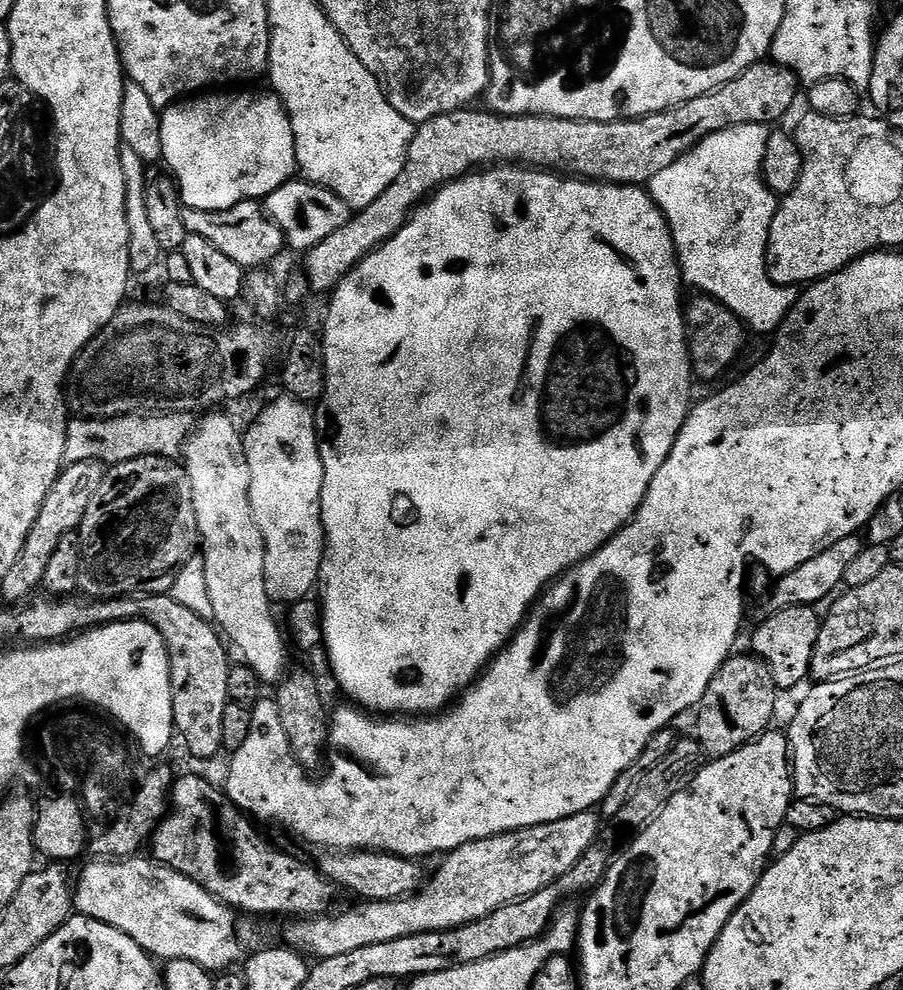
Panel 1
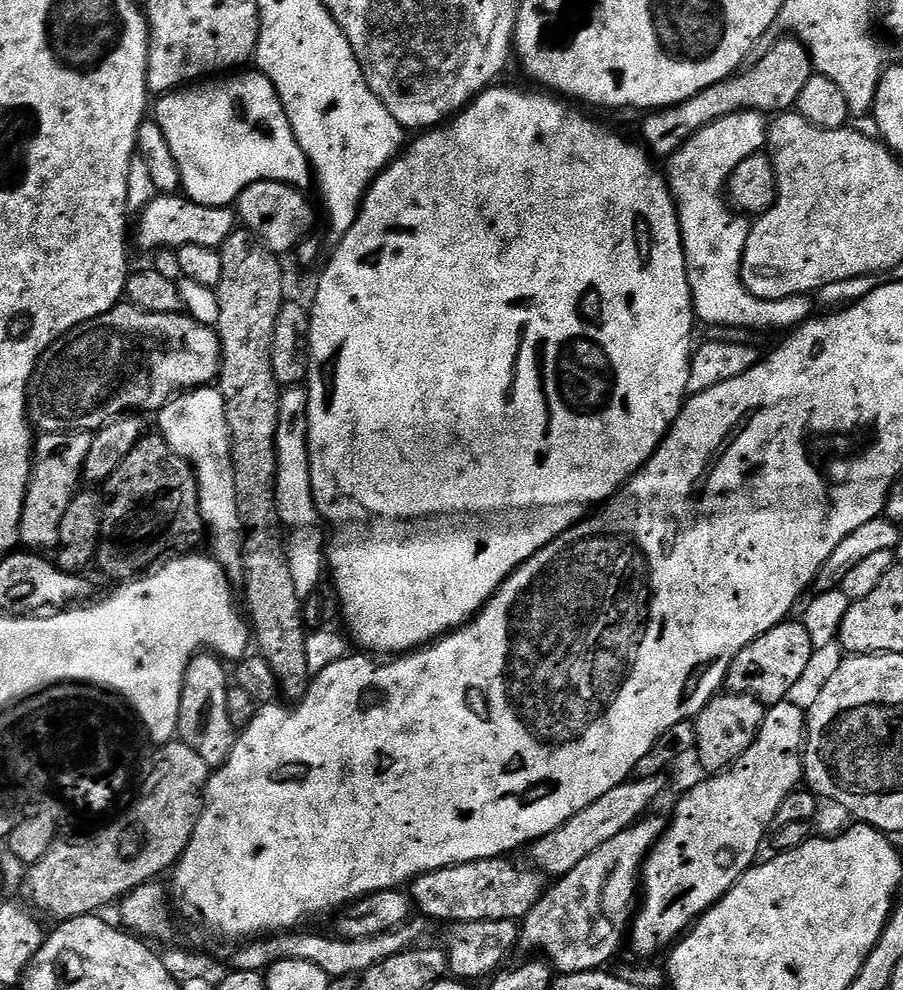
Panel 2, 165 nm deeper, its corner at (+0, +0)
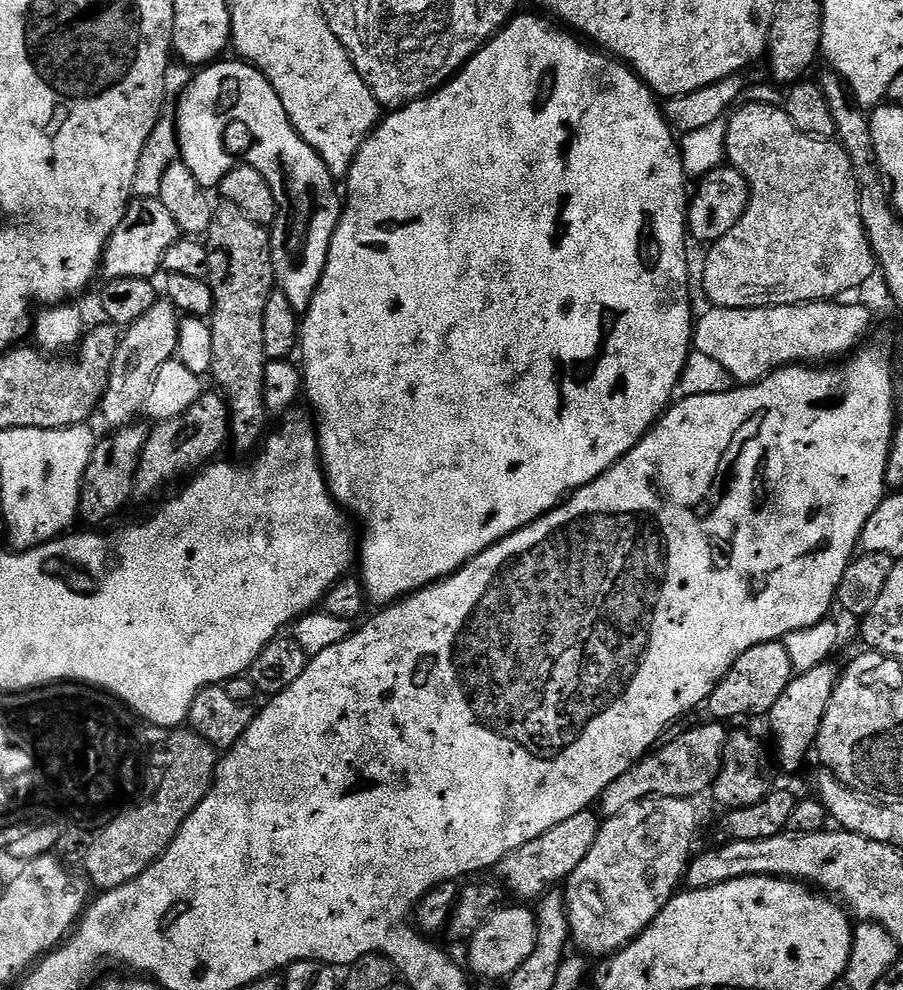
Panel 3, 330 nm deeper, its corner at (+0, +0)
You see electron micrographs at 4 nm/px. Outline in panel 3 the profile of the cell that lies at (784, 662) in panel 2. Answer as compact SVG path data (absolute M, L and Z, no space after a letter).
M771 640L765 644L746 650L730 666L730 670L716 683L716 689L708 695L706 709L713 721L729 722L735 716L764 716L772 711L774 702L782 698L782 690L792 680L794 671L786 646L779 640Z

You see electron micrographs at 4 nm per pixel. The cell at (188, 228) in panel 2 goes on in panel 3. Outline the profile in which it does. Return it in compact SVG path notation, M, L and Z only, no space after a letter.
M136 198L128 205L122 222L118 222L118 230L108 239L104 248L104 257L100 259L102 276L105 281L118 278L142 278L152 280L155 272L161 271L166 250L174 246L174 242L182 239L178 222L170 218L170 210L162 206L158 198Z

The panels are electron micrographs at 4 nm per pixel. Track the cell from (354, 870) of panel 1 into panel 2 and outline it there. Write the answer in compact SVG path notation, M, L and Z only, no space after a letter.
M495 856L485 860L475 860L465 864L451 864L433 872L416 877L410 884L412 907L421 917L432 920L445 920L445 925L465 924L466 922L498 922L499 920L523 921L530 910L541 900L546 891L546 880L531 866L523 868L512 858Z

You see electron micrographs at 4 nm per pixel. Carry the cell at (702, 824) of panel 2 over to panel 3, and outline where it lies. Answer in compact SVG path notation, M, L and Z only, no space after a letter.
M832 662L822 663L805 673L793 675L786 690L782 690L782 698L774 702L770 713L772 732L776 735L776 752L786 763L796 764L807 752L815 749L822 718L826 714L826 706L830 706L837 679L838 668Z

